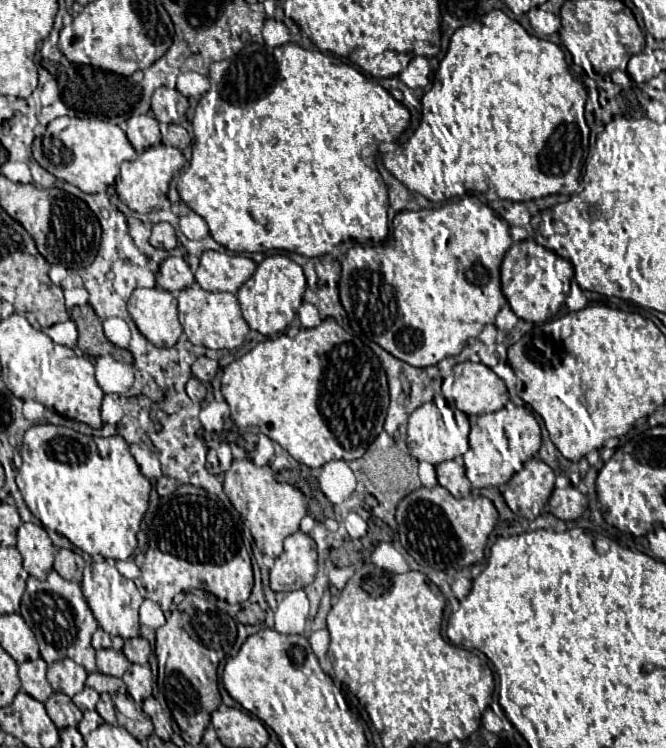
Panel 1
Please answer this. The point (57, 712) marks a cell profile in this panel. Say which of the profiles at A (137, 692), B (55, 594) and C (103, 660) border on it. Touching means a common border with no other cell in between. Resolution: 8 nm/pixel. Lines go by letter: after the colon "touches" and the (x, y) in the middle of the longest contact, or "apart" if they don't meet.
A: apart
B: apart
C: apart

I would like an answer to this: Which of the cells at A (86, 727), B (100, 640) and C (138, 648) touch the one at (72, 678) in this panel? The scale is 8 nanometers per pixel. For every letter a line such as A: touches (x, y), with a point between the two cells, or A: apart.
A: apart
B: apart
C: apart

